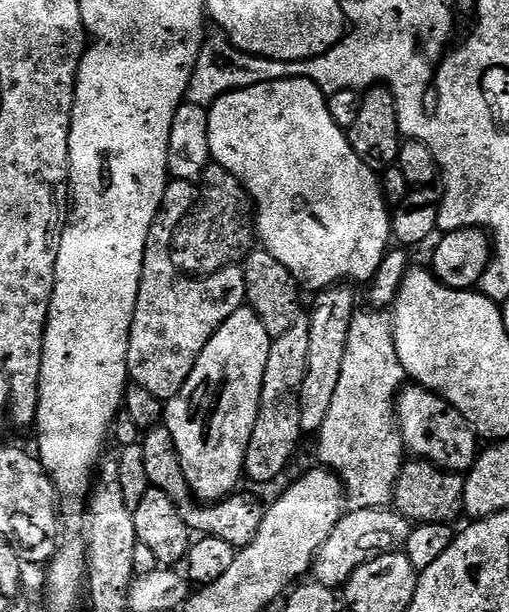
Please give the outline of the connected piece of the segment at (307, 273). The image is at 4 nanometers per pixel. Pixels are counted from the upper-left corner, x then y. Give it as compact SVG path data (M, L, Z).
M291 77L288 79L261 79L255 87L246 89L233 89L227 95L219 98L215 104L208 106L209 110L209 138L211 139L211 158L216 164L223 166L230 175L249 192L255 206L255 221L259 226L259 241L266 253L275 255L287 271L297 281L297 284L306 290L320 291L331 289L342 283L354 283L353 281L364 281L369 283L380 271L380 265L385 259L385 254L391 249L391 234L393 222L391 220L391 209L385 199L385 192L381 190L378 174L351 147L346 130L340 129L331 119L331 111L326 94L322 93L319 86L313 81L304 81L302 77Z

